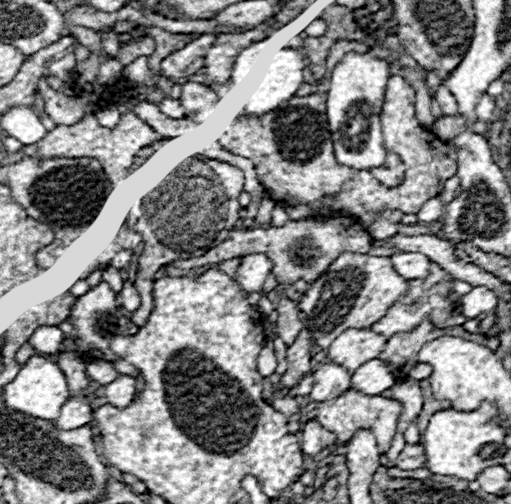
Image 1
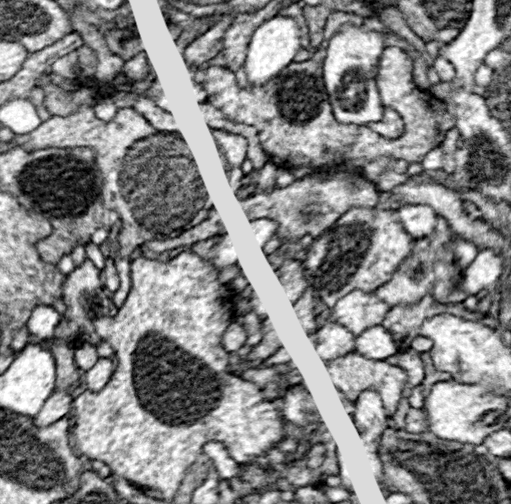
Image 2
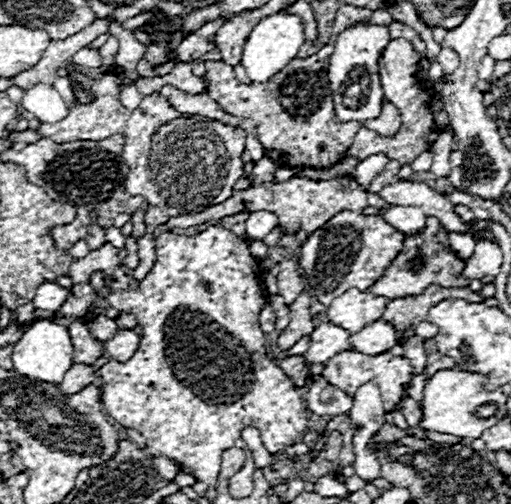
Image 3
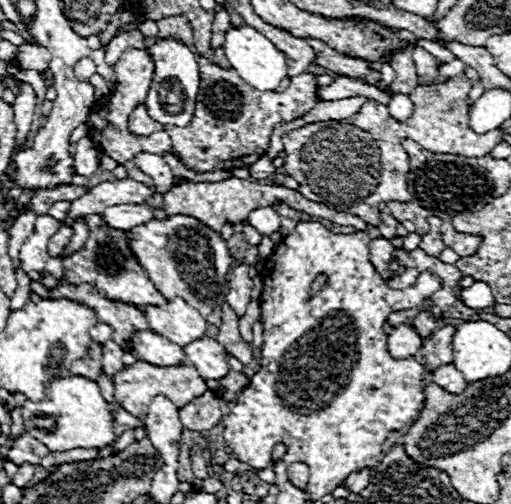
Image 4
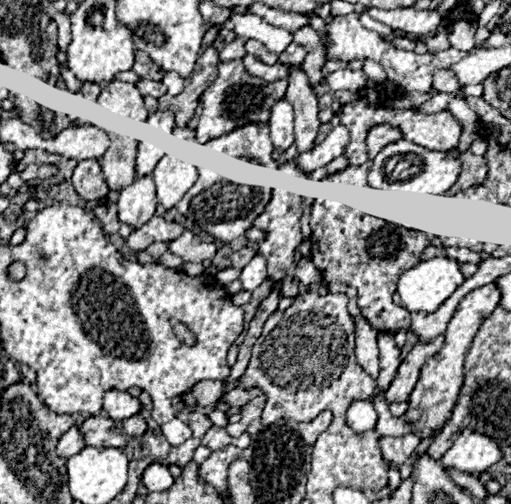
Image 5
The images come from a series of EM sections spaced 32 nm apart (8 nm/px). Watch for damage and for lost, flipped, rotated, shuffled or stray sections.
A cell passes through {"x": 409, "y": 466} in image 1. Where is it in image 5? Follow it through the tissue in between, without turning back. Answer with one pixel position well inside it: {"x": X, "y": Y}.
{"x": 90, "y": 91}

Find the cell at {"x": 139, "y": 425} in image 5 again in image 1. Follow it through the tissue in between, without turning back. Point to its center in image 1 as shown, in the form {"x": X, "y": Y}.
{"x": 101, "y": 372}

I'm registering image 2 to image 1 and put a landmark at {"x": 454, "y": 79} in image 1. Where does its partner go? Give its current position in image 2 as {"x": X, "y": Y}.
{"x": 453, "y": 50}

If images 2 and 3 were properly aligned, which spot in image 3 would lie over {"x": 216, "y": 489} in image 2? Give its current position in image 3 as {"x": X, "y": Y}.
{"x": 251, "y": 476}

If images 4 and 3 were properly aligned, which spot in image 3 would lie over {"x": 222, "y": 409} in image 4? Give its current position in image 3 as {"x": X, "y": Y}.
{"x": 309, "y": 395}

